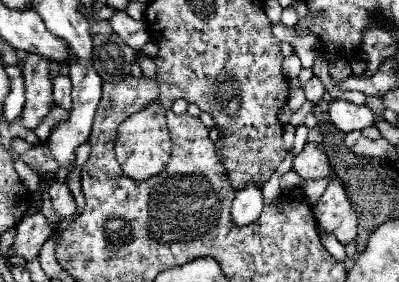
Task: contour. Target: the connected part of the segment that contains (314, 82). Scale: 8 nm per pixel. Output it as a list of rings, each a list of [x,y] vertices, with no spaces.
[[[312,77],[308,83],[304,83],[304,95],[308,101],[312,103],[318,103],[322,99],[322,93],[324,93],[324,85],[322,81],[318,81],[318,77]]]

